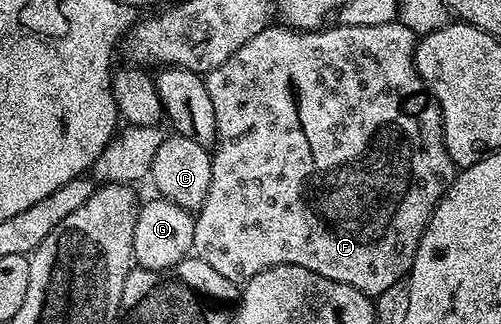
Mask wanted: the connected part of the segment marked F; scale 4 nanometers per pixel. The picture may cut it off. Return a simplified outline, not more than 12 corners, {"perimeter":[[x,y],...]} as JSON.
{"perimeter":[[397,20],[205,74],[193,252],[376,299],[456,166]]}

